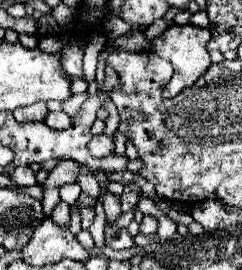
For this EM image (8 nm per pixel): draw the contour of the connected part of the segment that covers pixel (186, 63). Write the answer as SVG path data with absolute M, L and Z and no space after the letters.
M170 25L162 35L158 35L154 41L152 41L152 51L164 59L168 59L174 67L174 75L170 79L170 83L164 87L164 97L174 97L178 95L182 89L190 87L196 83L196 79L200 75L206 73L208 65L210 65L210 55L206 51L206 43L210 41L212 33L208 29L202 29L202 27L196 27L196 25Z

